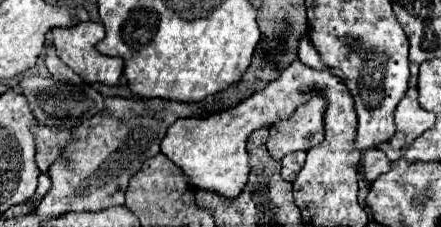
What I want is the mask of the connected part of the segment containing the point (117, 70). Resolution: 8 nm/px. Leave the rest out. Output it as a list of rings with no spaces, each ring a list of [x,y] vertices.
[[[79,22],[71,28],[53,28],[53,46],[57,50],[57,56],[85,82],[101,82],[101,84],[117,84],[123,74],[123,60],[121,58],[109,58],[97,52],[97,44],[105,38],[105,26],[99,22]]]

